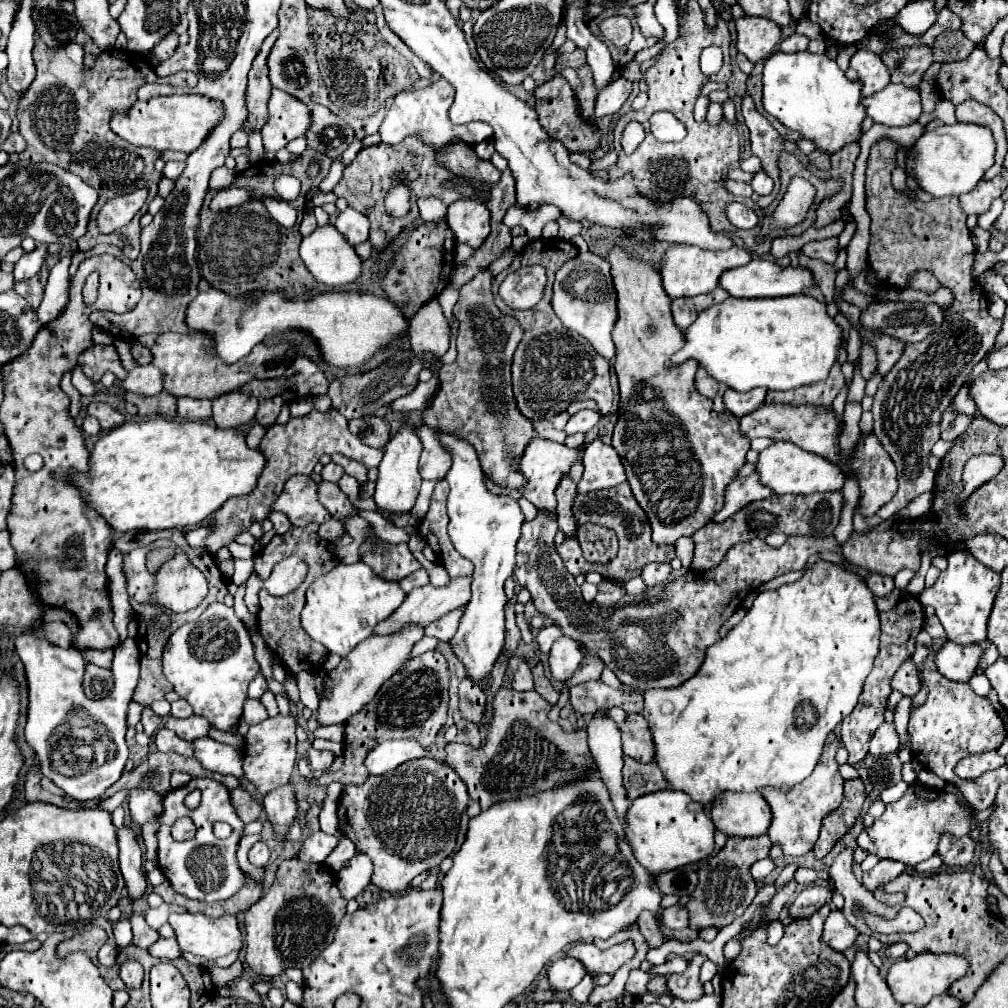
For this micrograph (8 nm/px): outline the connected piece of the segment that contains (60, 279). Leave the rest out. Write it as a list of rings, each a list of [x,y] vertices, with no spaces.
[[[68,252],[66,256],[62,256],[62,260],[50,270],[50,278],[44,290],[42,304],[36,310],[42,324],[48,324],[50,320],[54,320],[60,314],[60,310],[66,308],[68,304],[68,288],[70,288],[68,268],[72,264],[72,254],[74,252]]]

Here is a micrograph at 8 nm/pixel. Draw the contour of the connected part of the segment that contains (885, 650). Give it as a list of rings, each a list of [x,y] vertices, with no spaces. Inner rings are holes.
[[[904,596],[892,610],[888,612],[880,612],[880,624],[882,624],[882,636],[880,636],[880,652],[874,660],[874,668],[866,678],[864,690],[860,694],[860,700],[854,708],[854,712],[850,716],[844,718],[842,722],[842,742],[846,746],[846,750],[850,752],[848,764],[858,764],[860,760],[866,758],[868,752],[868,744],[872,734],[876,732],[876,728],[884,722],[884,710],[888,704],[888,696],[892,694],[892,686],[890,680],[896,674],[896,670],[900,668],[900,664],[904,664],[906,660],[912,658],[914,648],[916,648],[916,636],[922,630],[924,624],[924,606],[920,604],[920,600],[916,596]]]

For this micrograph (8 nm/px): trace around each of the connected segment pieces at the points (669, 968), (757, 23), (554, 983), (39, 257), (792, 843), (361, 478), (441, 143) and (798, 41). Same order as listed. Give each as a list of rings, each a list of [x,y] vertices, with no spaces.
[[[672,956],[668,958],[664,964],[660,966],[652,966],[648,970],[648,976],[650,978],[656,978],[656,976],[670,976],[670,974],[682,974],[688,966],[688,960],[684,956]]]
[[[760,16],[734,18],[734,24],[738,32],[736,48],[754,64],[758,60],[766,60],[774,52],[782,36],[778,24],[772,24],[770,20],[764,20]]]
[[[568,956],[554,960],[548,966],[548,982],[554,992],[568,992],[584,978],[584,966],[578,960],[572,960]]]
[[[38,244],[36,250],[24,254],[18,262],[16,262],[16,268],[14,268],[14,280],[28,280],[32,278],[34,274],[40,272],[42,264],[46,262],[48,258],[48,246],[46,244]]]
[[[834,734],[828,736],[828,744],[824,746],[820,764],[816,764],[812,776],[808,776],[808,780],[802,780],[796,788],[792,788],[792,792],[776,792],[776,788],[764,788],[762,792],[772,808],[772,828],[768,830],[768,836],[774,844],[780,844],[784,848],[786,856],[800,858],[808,854],[818,840],[822,818],[836,810],[842,802],[844,780],[838,774],[838,762],[834,758],[838,746],[838,738]]]
[[[334,454],[334,456],[332,456],[332,462],[340,464],[340,466],[344,468],[344,472],[346,472],[348,476],[354,476],[358,482],[366,482],[366,468],[364,468],[364,464],[354,462],[354,460],[350,460],[350,458],[346,458],[346,456],[340,456],[340,454]]]
[[[444,78],[432,82],[428,88],[400,92],[398,96],[394,96],[392,104],[388,106],[386,118],[380,126],[382,142],[384,144],[400,144],[408,136],[418,136],[418,138],[422,138],[424,146],[438,150],[438,148],[444,148],[452,140],[462,140],[468,146],[476,146],[482,140],[490,140],[494,136],[492,126],[484,124],[484,122],[470,122],[464,126],[452,124],[448,118],[448,108],[452,106],[452,100],[454,100],[454,88]]]
[[[792,34],[788,36],[782,44],[780,44],[780,50],[784,52],[798,52],[798,50],[806,50],[808,48],[808,38],[802,34]]]

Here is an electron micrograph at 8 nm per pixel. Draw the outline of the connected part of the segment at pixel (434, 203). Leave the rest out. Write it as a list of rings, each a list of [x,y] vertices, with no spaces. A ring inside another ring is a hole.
[[[435,197],[417,200],[419,214],[424,222],[440,222],[445,217],[448,206]]]

